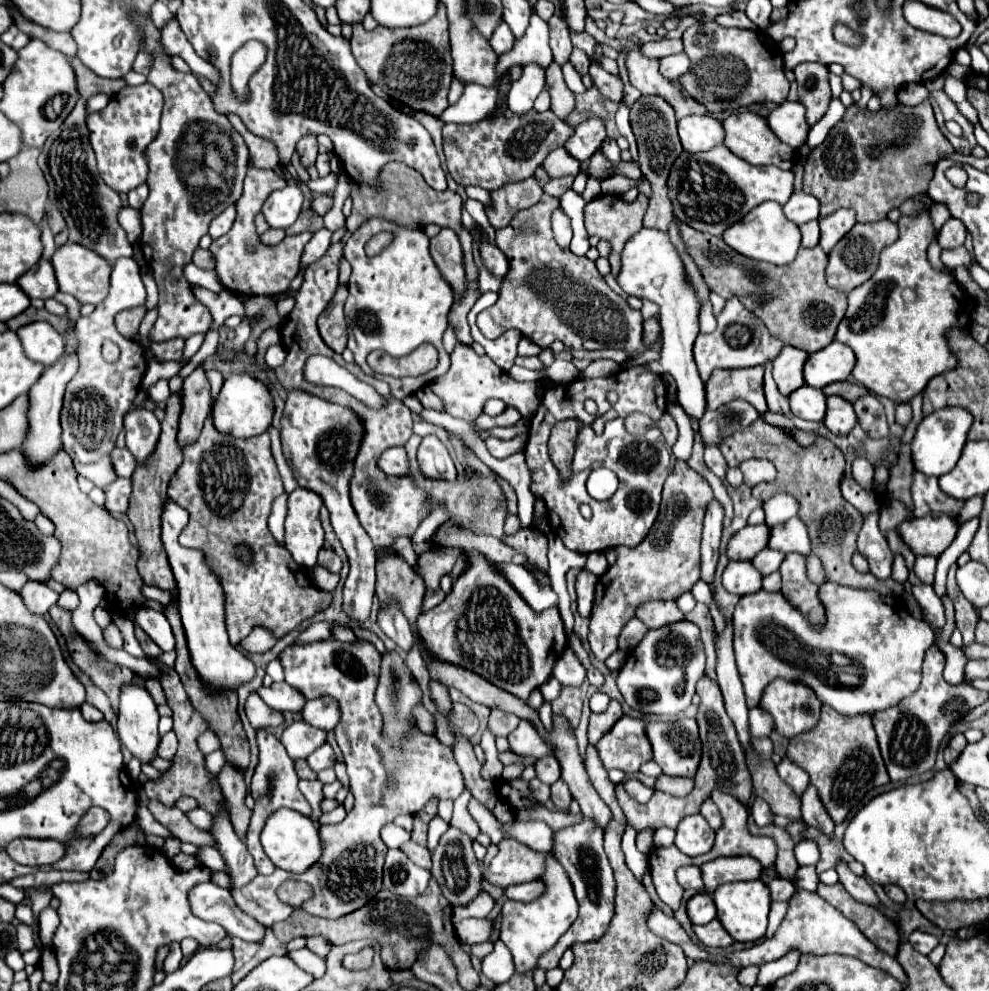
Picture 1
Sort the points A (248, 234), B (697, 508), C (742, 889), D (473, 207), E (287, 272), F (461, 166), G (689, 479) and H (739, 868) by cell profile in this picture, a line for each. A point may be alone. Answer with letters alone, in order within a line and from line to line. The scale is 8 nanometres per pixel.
A E
B G
C
D
F
H

